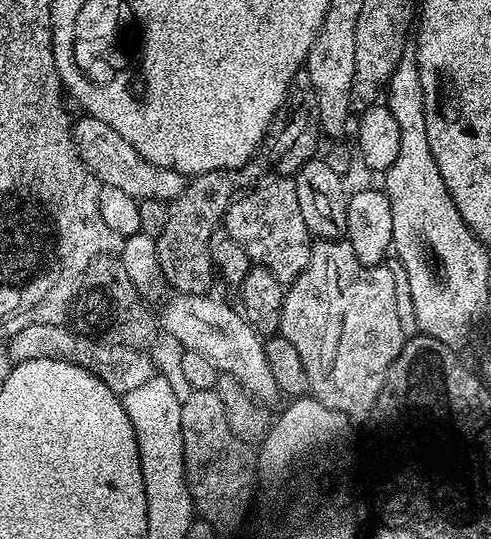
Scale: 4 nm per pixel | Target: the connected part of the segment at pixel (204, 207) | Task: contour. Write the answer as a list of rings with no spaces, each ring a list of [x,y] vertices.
[[[305,70],[297,72],[293,86],[281,102],[281,108],[265,135],[265,140],[258,147],[251,159],[242,167],[226,171],[208,171],[202,175],[192,176],[186,182],[179,197],[168,200],[167,221],[163,221],[163,233],[155,238],[157,241],[157,260],[161,270],[161,279],[173,286],[172,290],[186,295],[203,295],[211,279],[215,277],[209,246],[211,233],[222,226],[225,211],[231,200],[238,193],[244,193],[254,187],[260,179],[270,173],[294,176],[306,161],[318,154],[317,142],[323,139],[319,109],[315,89],[311,89],[311,81]]]

